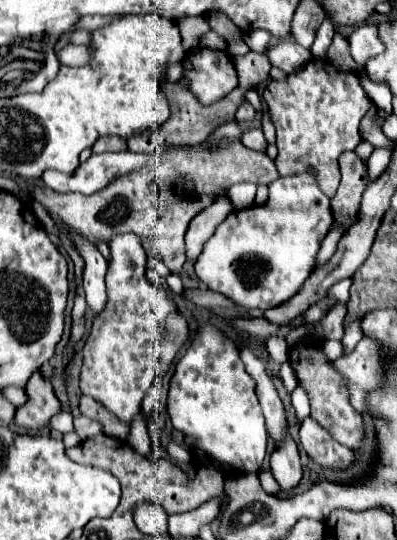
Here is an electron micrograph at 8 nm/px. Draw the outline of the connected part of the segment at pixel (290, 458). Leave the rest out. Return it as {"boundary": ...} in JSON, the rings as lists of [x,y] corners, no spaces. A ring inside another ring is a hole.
{"boundary":[[[287,434],[287,444],[283,444],[283,448],[273,448],[269,464],[271,464],[271,472],[273,472],[275,480],[279,482],[279,486],[283,490],[291,490],[299,484],[301,462],[299,462],[299,450],[297,450],[291,434]]]}

